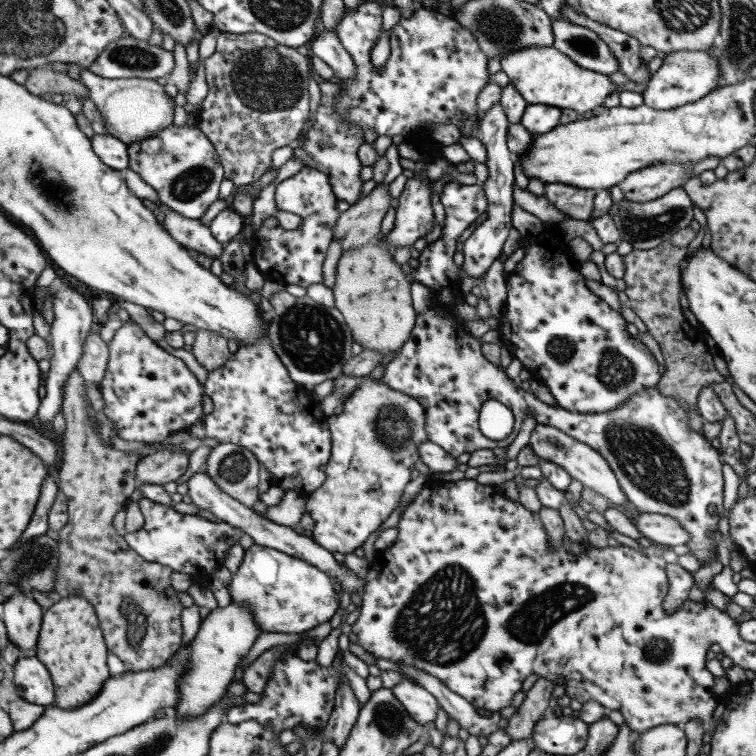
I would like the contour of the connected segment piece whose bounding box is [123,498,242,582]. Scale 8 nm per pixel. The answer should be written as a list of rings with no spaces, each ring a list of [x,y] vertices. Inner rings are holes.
[[[146,498],[137,502],[144,524],[136,532],[128,532],[123,538],[128,546],[148,562],[156,562],[172,568],[173,571],[191,575],[195,582],[198,572],[204,570],[210,576],[224,566],[228,549],[239,542],[242,531],[222,520],[211,521],[199,515],[180,514],[171,506],[156,503]]]

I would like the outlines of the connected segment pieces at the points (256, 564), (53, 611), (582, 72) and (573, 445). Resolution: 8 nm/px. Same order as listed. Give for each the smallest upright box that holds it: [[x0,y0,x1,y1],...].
[[230,543,340,634],[36,596,111,709],[500,46,616,115],[529,424,638,517]]

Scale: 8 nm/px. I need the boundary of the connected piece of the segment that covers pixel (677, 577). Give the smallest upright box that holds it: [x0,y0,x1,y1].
[664,563,694,613]

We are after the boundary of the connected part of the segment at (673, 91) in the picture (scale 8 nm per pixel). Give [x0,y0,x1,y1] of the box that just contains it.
[641,47,722,110]

